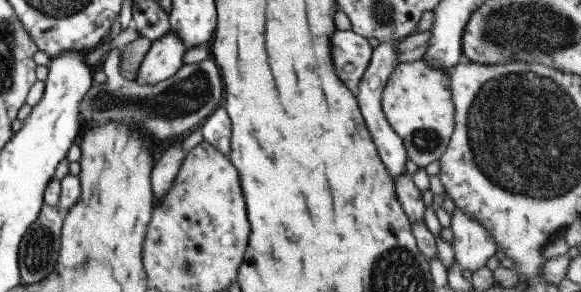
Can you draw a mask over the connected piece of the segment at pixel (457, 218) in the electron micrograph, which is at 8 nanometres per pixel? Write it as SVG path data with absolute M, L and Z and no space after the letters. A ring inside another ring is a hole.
M460 210L450 214L452 232L451 250L453 260L462 271L475 272L494 255L496 246L491 237L473 220Z

